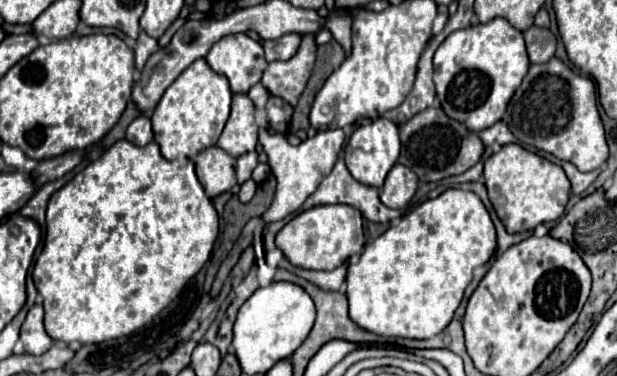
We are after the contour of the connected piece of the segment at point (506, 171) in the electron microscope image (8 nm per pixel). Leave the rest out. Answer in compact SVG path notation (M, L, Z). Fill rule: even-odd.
M518 143L504 145L498 153L484 163L484 183L488 187L490 201L510 233L530 231L538 223L556 221L564 215L570 199L570 181L564 169Z

